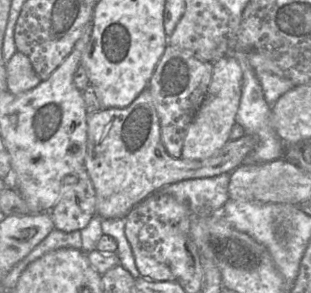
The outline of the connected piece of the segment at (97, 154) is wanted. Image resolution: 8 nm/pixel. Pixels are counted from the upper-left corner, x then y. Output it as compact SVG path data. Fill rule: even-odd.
M149 88L125 108L101 108L88 115L87 149L84 168L87 171L96 193L96 214L106 219L124 219L124 217L150 195L164 186L182 180L213 177L222 173L231 173L241 165L256 146L256 138L245 134L241 138L229 140L221 149L203 160L186 160L171 157L164 148L160 136L160 123Z

